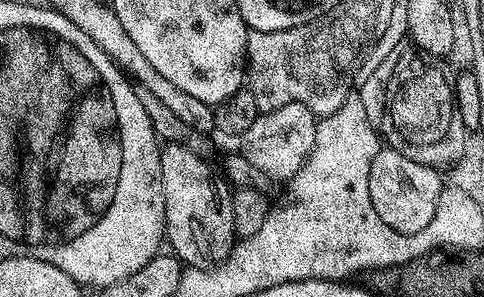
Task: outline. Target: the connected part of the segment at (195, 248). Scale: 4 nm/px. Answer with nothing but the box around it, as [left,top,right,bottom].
[160,143,236,267]

